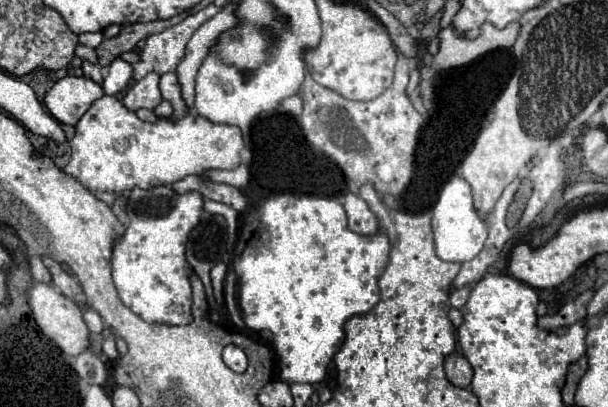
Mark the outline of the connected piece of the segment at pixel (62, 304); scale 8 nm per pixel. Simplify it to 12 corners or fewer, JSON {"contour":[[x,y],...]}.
{"contour":[[36,282],[28,304],[42,334],[64,354],[88,346],[88,326],[70,298]]}

